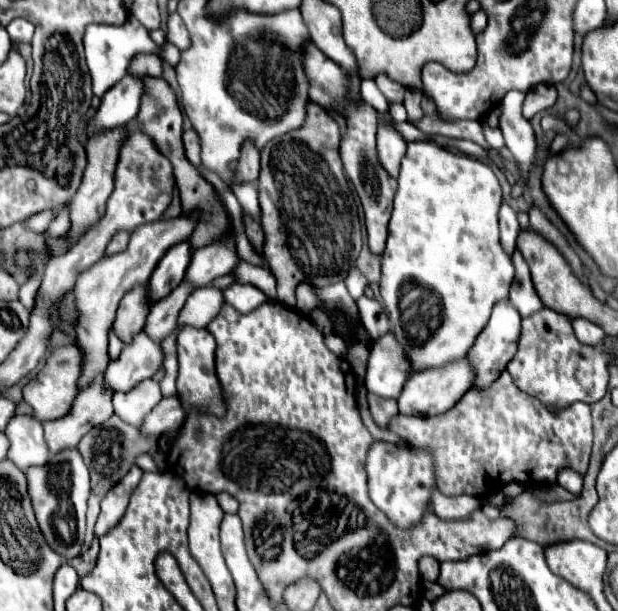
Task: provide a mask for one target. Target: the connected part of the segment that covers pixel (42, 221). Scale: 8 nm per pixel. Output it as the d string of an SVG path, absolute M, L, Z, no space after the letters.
M52 209L35 214L25 222L25 225L27 229L41 233L47 229L47 226L50 224L56 213L57 211Z

